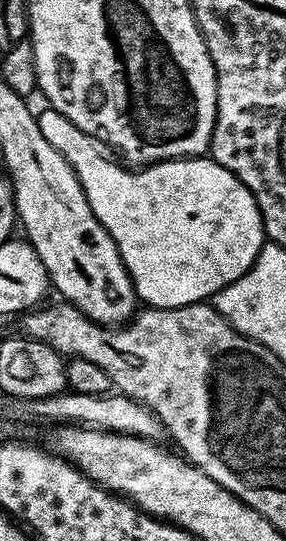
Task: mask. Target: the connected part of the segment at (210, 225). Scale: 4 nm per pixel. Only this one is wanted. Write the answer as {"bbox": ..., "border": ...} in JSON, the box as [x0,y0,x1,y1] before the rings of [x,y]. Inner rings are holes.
{"bbox":[37,109,265,307],"border":[[[44,109],[43,112],[41,110],[38,112],[37,118],[41,125],[41,133],[45,133],[45,141],[49,141],[49,145],[53,145],[53,149],[57,149],[57,153],[61,153],[61,157],[65,157],[65,161],[69,161],[69,165],[77,173],[77,177],[85,189],[85,197],[89,197],[89,205],[93,209],[93,213],[101,221],[104,229],[111,234],[113,241],[117,245],[117,249],[121,253],[123,263],[131,275],[131,284],[135,287],[136,296],[146,306],[180,307],[181,305],[210,300],[220,289],[228,287],[233,281],[240,279],[254,265],[255,258],[259,255],[259,251],[263,248],[265,242],[263,218],[261,217],[259,206],[253,197],[253,193],[249,193],[249,189],[245,189],[245,185],[239,181],[236,175],[229,173],[229,169],[217,165],[215,160],[210,157],[167,159],[163,163],[152,163],[144,166],[142,169],[128,169],[126,166],[123,166],[124,168],[118,167],[113,160],[106,159],[98,151],[100,148],[97,146],[96,140],[85,134],[81,129],[77,129],[77,125],[73,125],[73,121],[69,121],[61,113]]]}

